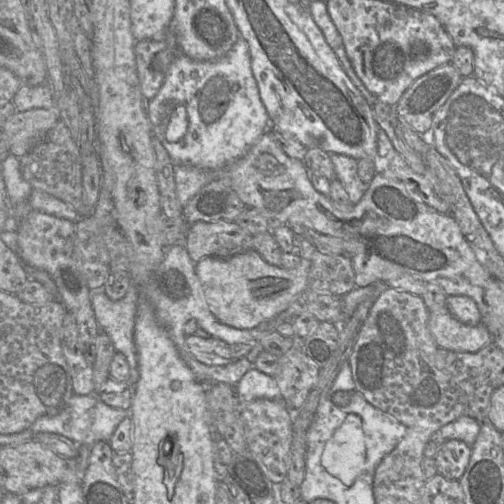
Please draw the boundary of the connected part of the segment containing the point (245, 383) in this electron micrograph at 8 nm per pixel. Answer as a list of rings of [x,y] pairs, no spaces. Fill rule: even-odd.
[[[252,368],[244,374],[235,386],[235,390],[239,401],[281,400],[280,389],[275,379],[256,368]]]

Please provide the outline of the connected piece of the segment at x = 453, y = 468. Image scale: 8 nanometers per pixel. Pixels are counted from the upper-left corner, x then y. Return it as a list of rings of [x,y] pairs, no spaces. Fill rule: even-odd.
[[[447,440],[437,451],[435,462],[437,474],[447,480],[458,480],[463,476],[471,457],[471,446],[461,440]]]

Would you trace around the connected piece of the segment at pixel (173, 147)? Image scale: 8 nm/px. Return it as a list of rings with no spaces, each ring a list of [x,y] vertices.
[[[243,37],[237,39],[226,55],[216,60],[200,61],[177,54],[159,92],[147,100],[147,111],[153,137],[167,150],[174,166],[189,165],[210,171],[223,169],[242,157],[270,129],[270,117],[252,72],[249,45]]]

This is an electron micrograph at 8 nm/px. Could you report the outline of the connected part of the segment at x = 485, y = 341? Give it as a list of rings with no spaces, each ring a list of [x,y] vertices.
[[[446,306],[440,311],[430,312],[428,329],[436,345],[450,351],[474,353],[493,342],[493,335],[483,323],[474,326],[464,324],[454,318]]]

